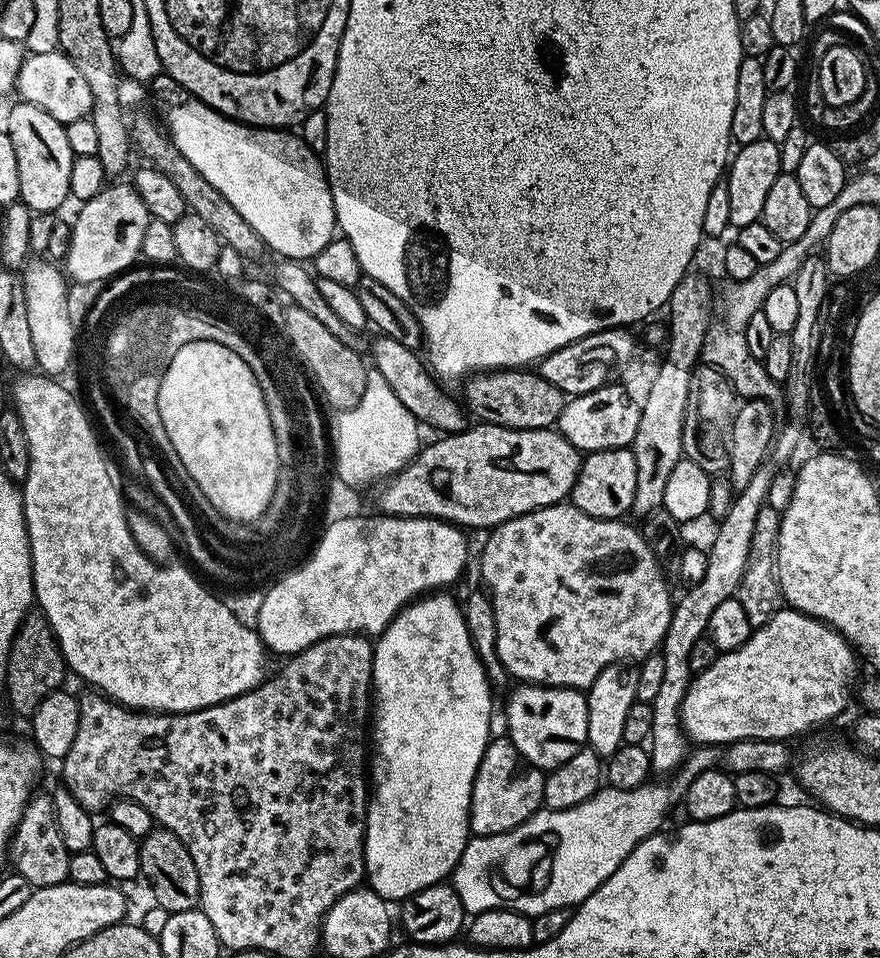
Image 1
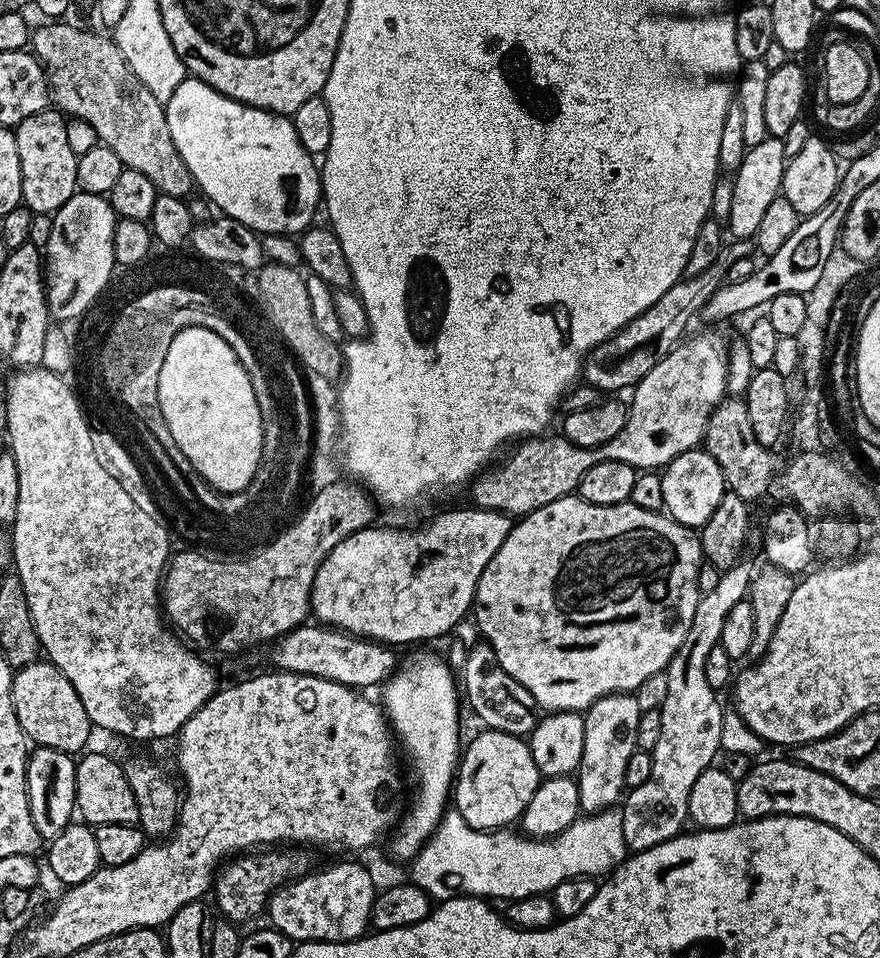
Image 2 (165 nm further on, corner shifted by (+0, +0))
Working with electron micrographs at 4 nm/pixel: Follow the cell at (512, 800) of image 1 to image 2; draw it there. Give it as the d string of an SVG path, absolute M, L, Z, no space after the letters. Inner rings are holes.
M480 730L480 733L469 744L467 741L460 757L454 781L455 811L460 812L462 818L466 818L466 822L480 832L507 829L509 826L515 825L523 816L530 798L534 798L534 794L538 790L541 779L538 766L532 757L531 747L521 737L504 732Z

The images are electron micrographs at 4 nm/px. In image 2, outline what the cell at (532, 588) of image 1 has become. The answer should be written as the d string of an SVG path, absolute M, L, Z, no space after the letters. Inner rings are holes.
M579 494L563 496L554 502L550 502L546 506L542 506L533 512L527 512L526 515L519 517L513 523L510 534L506 534L506 542L502 542L502 546L498 546L498 554L494 554L494 558L490 558L490 562L486 566L486 570L482 570L482 578L478 578L478 586L476 587L476 599L474 601L474 616L476 612L476 624L480 627L483 639L494 650L494 654L498 654L498 662L502 662L502 670L506 670L506 674L510 674L510 678L518 678L518 682L522 682L522 686L526 686L526 690L530 690L530 694L534 694L537 705L545 713L549 712L579 712L583 713L594 701L602 699L606 695L612 693L635 693L638 686L642 686L642 682L646 682L646 678L650 678L650 674L658 674L667 669L670 658L674 658L674 654L678 650L678 646L682 646L682 638L686 638L686 630L690 630L690 622L694 622L694 610L700 601L700 591L698 590L698 570L702 563L702 555L700 548L700 537L693 529L687 528L685 524L680 524L673 520L667 514L660 512L651 512L650 510L642 510L642 506L634 506L631 502L623 504L611 504L610 506L598 506L594 502L586 502Z

